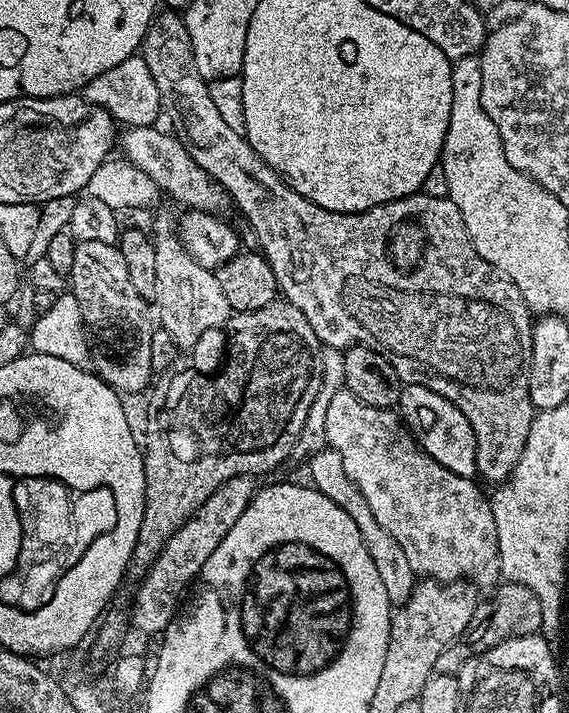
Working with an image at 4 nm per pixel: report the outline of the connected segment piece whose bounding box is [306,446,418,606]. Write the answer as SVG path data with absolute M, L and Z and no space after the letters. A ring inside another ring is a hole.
M325 446L307 457L306 464L312 471L311 487L326 494L326 498L330 498L330 502L342 506L342 510L346 510L346 514L350 514L350 518L354 518L354 526L358 526L358 534L362 534L362 542L366 542L366 550L370 550L370 558L374 558L374 566L378 566L378 574L382 577L386 598L393 606L405 604L417 586L416 571L410 566L410 558L406 558L402 546L398 546L398 542L394 542L394 538L390 538L390 530L384 529L378 523L378 518L374 518L374 513L371 512L366 498L362 498L362 490L358 490L358 486L354 486L350 474L346 474L346 466L342 466L342 454L338 454L338 450Z

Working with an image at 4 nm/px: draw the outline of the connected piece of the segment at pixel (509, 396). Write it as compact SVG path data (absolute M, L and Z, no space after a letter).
M164 10L152 17L152 25L144 35L142 55L146 66L150 66L150 74L154 74L154 86L158 86L160 107L166 116L172 119L171 131L176 139L182 142L182 146L188 151L190 158L194 158L194 162L198 162L198 166L202 166L202 170L206 170L206 174L213 176L223 186L231 203L234 206L236 204L241 214L244 215L245 222L252 227L252 232L256 235L257 242L260 243L259 251L270 262L270 270L274 270L277 289L282 293L283 299L298 306L298 310L302 310L302 314L306 314L306 322L310 322L321 345L343 350L352 345L369 345L377 352L390 357L391 365L396 368L396 372L404 384L421 384L442 394L442 398L454 402L454 406L458 406L458 410L462 410L462 414L466 414L466 418L474 430L477 473L481 477L484 475L486 479L493 480L493 485L503 484L514 470L514 466L518 466L518 458L522 458L522 450L526 446L526 438L530 434L534 415L530 398L530 382L528 381L528 367L532 361L532 334L534 331L532 319L534 316L528 303L522 298L518 286L514 286L514 282L510 282L510 278L506 278L506 274L502 274L502 270L490 266L490 262L486 262L486 258L482 258L482 254L478 254L478 250L474 250L474 246L470 242L470 234L466 230L466 222L462 222L462 214L458 210L458 206L454 206L454 202L443 195L440 197L417 194L408 197L404 203L389 204L387 207L377 208L374 212L368 212L367 215L341 218L334 210L326 210L322 206L302 198L302 194L298 194L291 186L284 183L277 172L269 168L268 163L254 151L243 131L239 128L232 128L228 124L228 117L220 113L220 108L214 106L214 98L210 98L208 81L202 78L202 74L198 74L188 27L184 25L183 15L179 11Z

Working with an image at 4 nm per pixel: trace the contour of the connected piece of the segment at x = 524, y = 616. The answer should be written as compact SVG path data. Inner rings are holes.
M504 582L495 589L493 600L485 599L477 604L476 613L471 622L471 627L464 632L442 654L438 654L436 672L447 676L459 673L460 667L467 660L498 646L498 642L507 640L510 636L531 636L543 629L542 604L538 602L538 594L530 590L524 584ZM488 600L488 601L487 601Z

